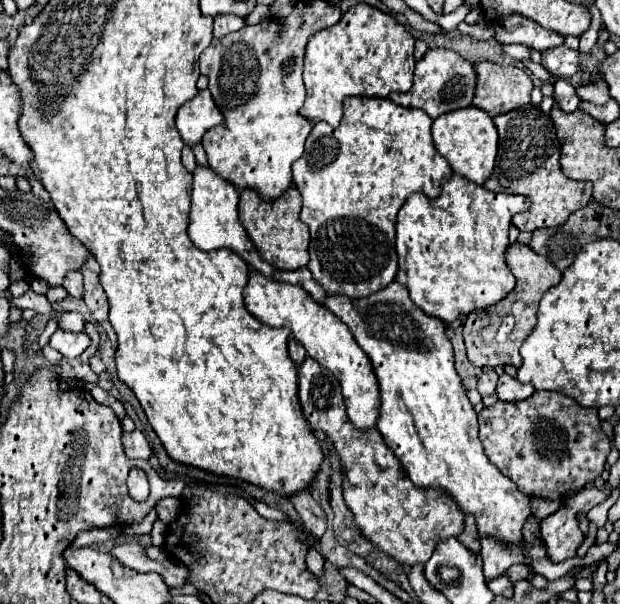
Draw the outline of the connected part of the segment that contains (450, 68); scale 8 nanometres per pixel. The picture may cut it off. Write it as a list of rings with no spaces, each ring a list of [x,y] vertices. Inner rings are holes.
[[[428,49],[428,53],[416,63],[412,89],[408,93],[392,93],[390,99],[402,107],[424,109],[432,119],[436,119],[442,113],[470,107],[474,91],[476,91],[474,63],[470,63],[452,49]]]

